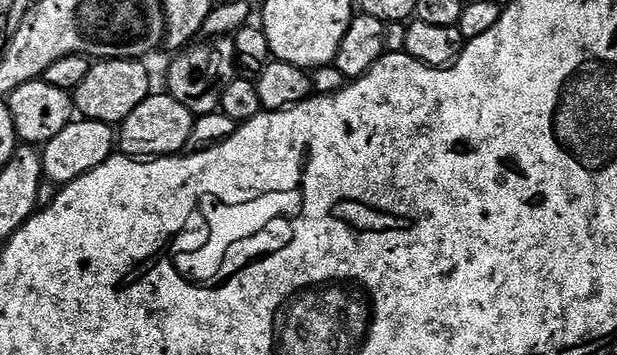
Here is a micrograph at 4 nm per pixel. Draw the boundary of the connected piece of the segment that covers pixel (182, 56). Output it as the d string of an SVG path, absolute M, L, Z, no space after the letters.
M200 39L179 50L168 65L166 91L194 115L219 110L220 96L228 82L237 76L237 51L228 39Z

